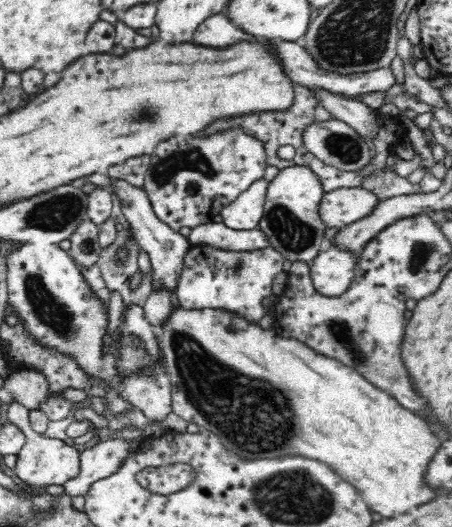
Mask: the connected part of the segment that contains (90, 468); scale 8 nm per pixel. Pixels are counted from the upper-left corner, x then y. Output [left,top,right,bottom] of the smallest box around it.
[63,437,133,497]

